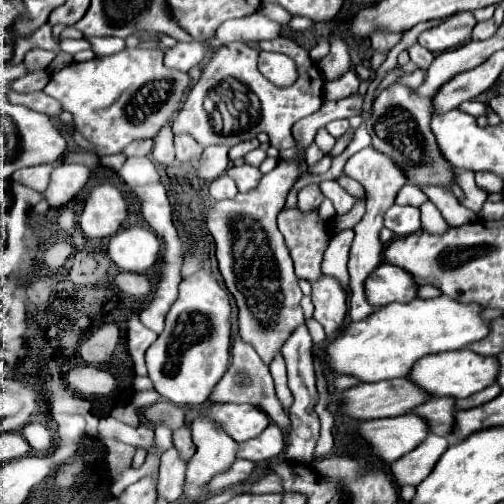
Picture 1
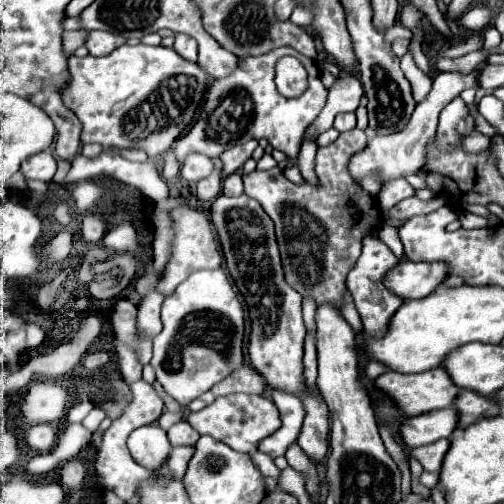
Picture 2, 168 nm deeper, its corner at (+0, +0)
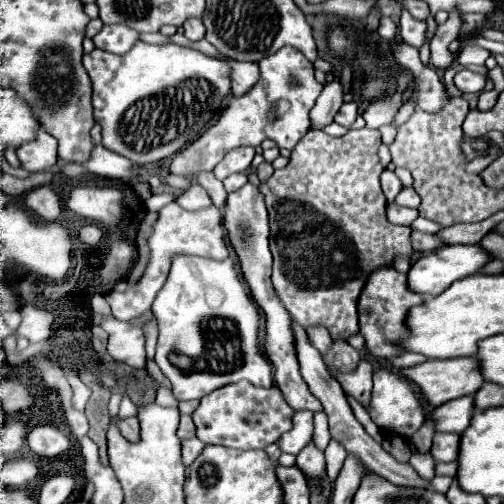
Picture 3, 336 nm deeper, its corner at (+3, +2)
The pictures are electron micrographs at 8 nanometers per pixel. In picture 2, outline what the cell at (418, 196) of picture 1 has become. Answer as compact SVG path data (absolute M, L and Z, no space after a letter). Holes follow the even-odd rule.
M395 179L395 181L387 183L387 187L381 189L381 193L377 195L377 201L379 201L381 209L387 209L413 195L415 195L415 189L405 179Z

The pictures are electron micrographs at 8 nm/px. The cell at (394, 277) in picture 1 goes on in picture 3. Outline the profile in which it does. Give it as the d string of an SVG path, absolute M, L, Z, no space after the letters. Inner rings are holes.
M448 245L448 247L434 251L434 253L418 257L416 263L412 263L412 267L408 271L408 283L410 283L412 291L436 297L442 291L446 291L454 281L464 279L464 277L474 275L474 273L480 273L482 267L492 259L494 257L480 245Z

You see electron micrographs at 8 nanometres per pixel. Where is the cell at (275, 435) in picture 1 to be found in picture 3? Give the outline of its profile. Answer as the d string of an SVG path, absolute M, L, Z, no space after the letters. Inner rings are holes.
M300 411L294 413L294 427L292 431L284 433L284 437L280 439L280 449L284 453L292 453L298 455L308 443L312 443L312 433L314 433L314 423L312 423L312 413L308 411Z

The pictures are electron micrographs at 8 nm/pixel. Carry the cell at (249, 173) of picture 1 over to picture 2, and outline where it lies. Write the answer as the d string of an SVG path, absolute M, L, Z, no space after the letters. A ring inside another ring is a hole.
M355 127L341 133L331 145L317 149L315 171L321 179L319 187L311 187L309 183L293 185L285 179L279 167L243 173L245 193L257 199L275 223L287 283L303 297L313 297L317 305L331 303L341 307L341 297L347 291L345 277L359 257L361 239L367 231L375 231L379 225L379 209L371 195L347 175L347 159L363 147L365 133Z

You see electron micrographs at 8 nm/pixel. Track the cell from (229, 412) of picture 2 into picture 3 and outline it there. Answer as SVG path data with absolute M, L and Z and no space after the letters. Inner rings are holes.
M238 381L206 395L192 413L192 419L198 439L204 443L232 449L266 449L292 429L292 415L294 411L278 387L254 387L250 381Z

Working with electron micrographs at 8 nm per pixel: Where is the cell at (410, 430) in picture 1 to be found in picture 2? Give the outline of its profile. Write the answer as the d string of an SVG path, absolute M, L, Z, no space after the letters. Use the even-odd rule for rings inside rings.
M451 407L409 417L399 427L401 439L409 449L449 437L453 431L455 431L455 411L451 411Z

